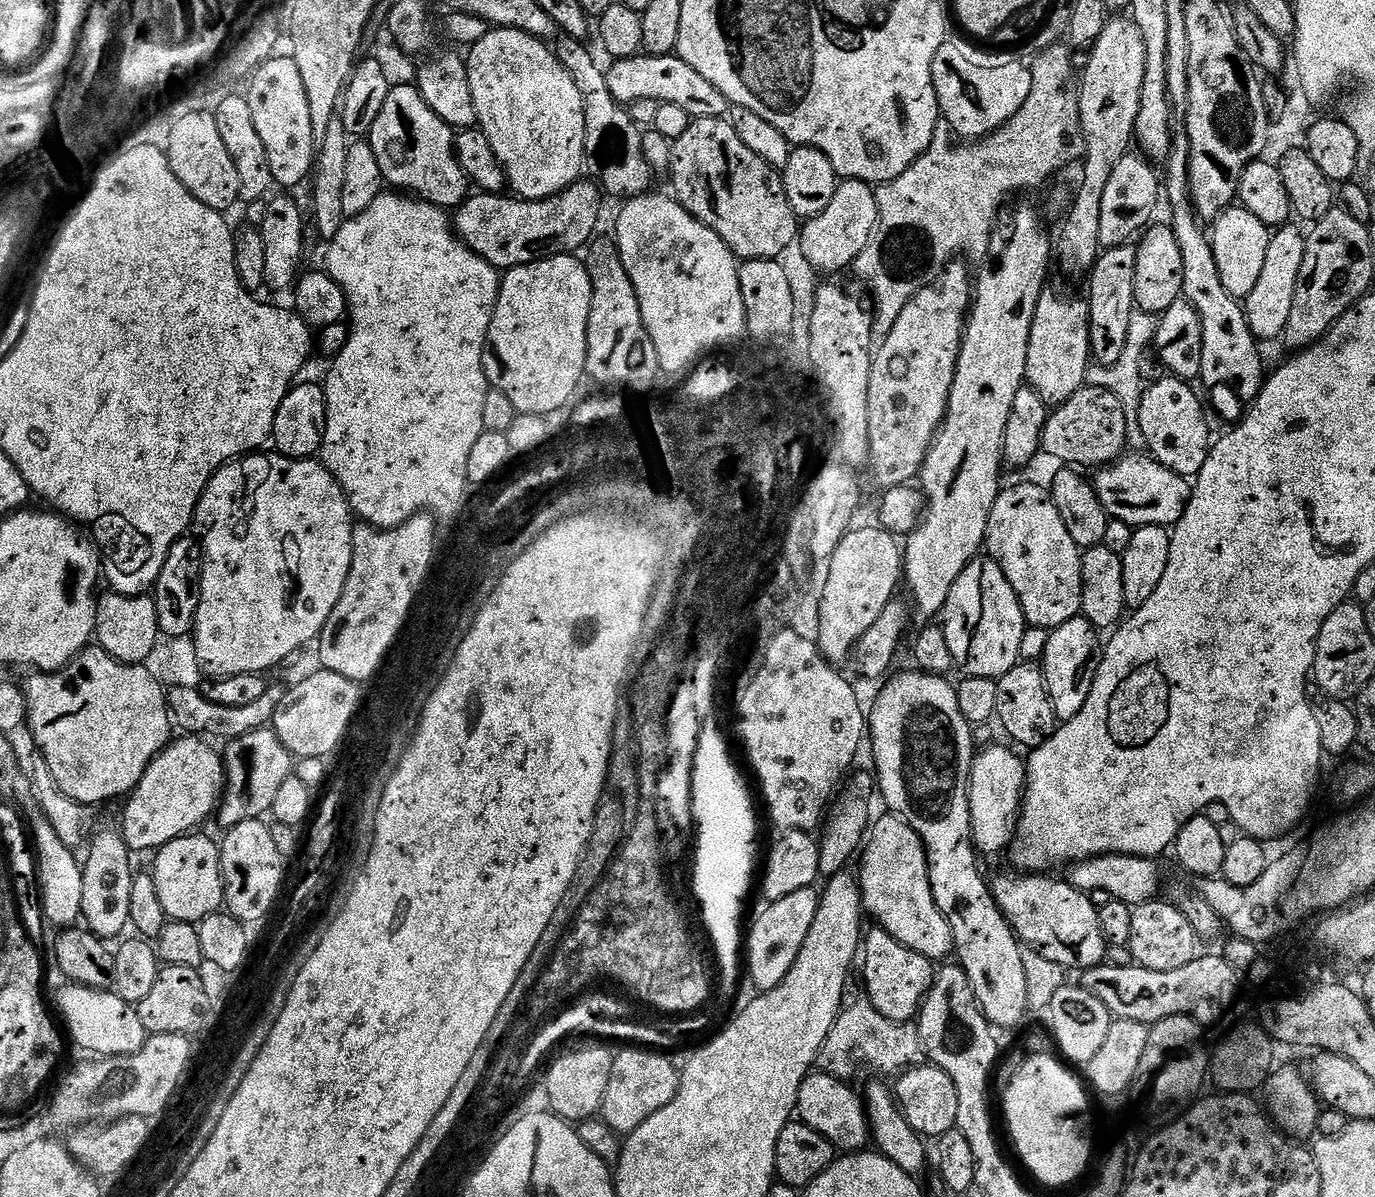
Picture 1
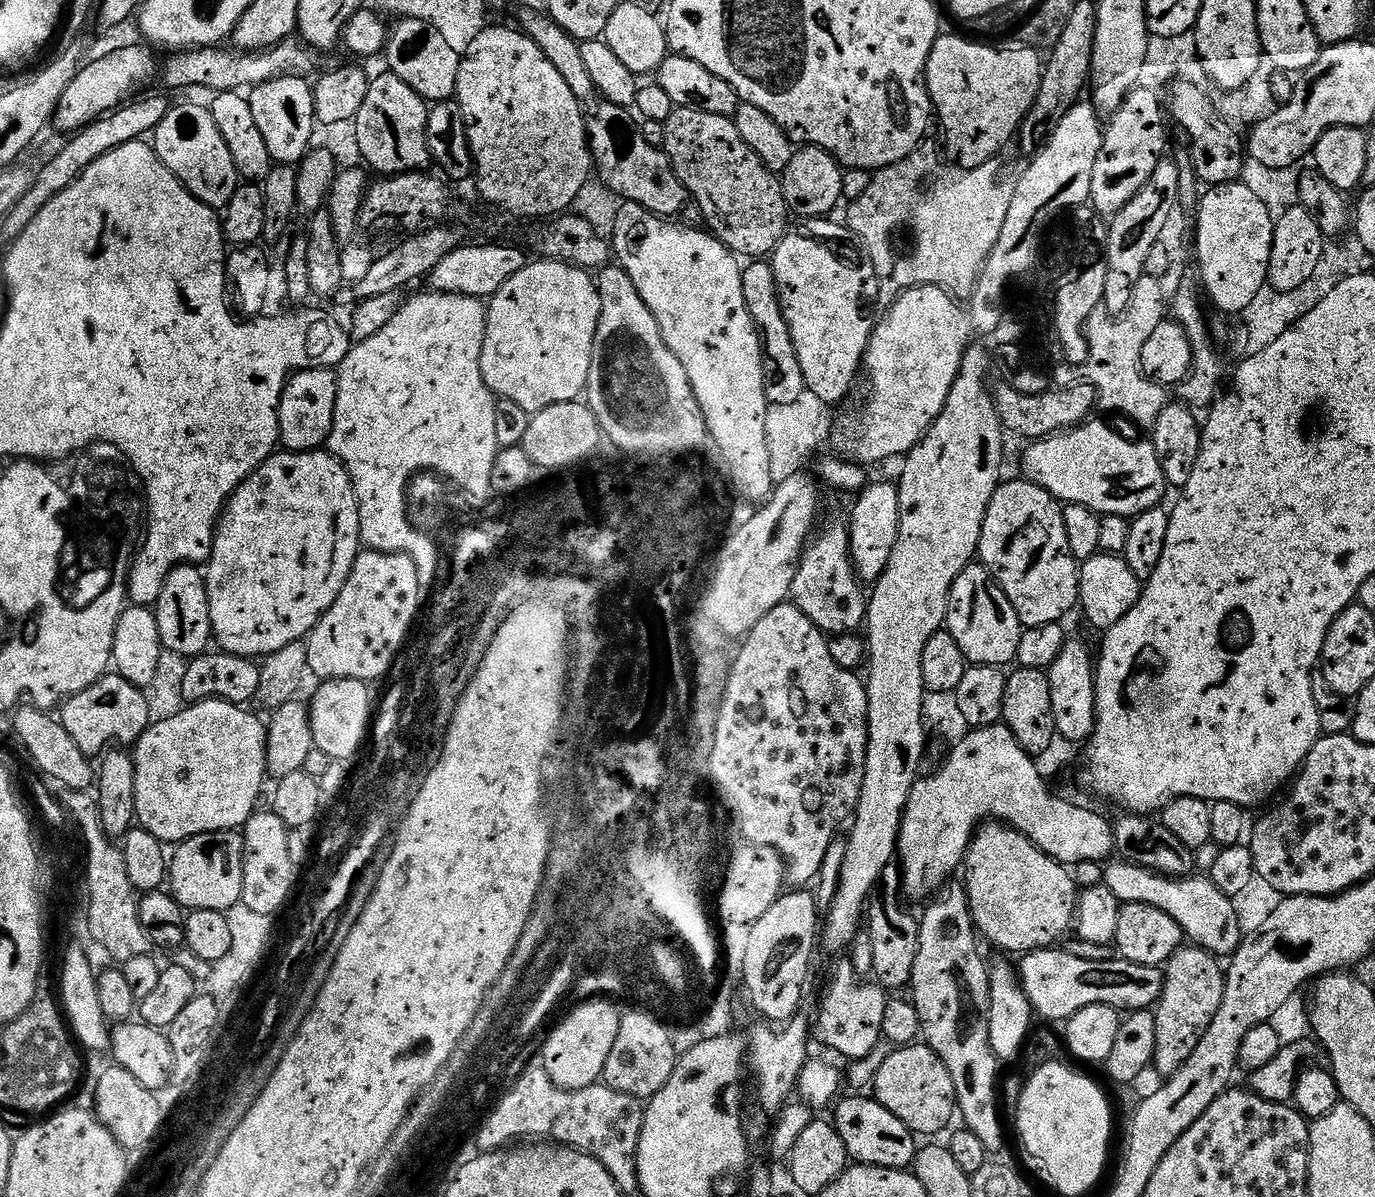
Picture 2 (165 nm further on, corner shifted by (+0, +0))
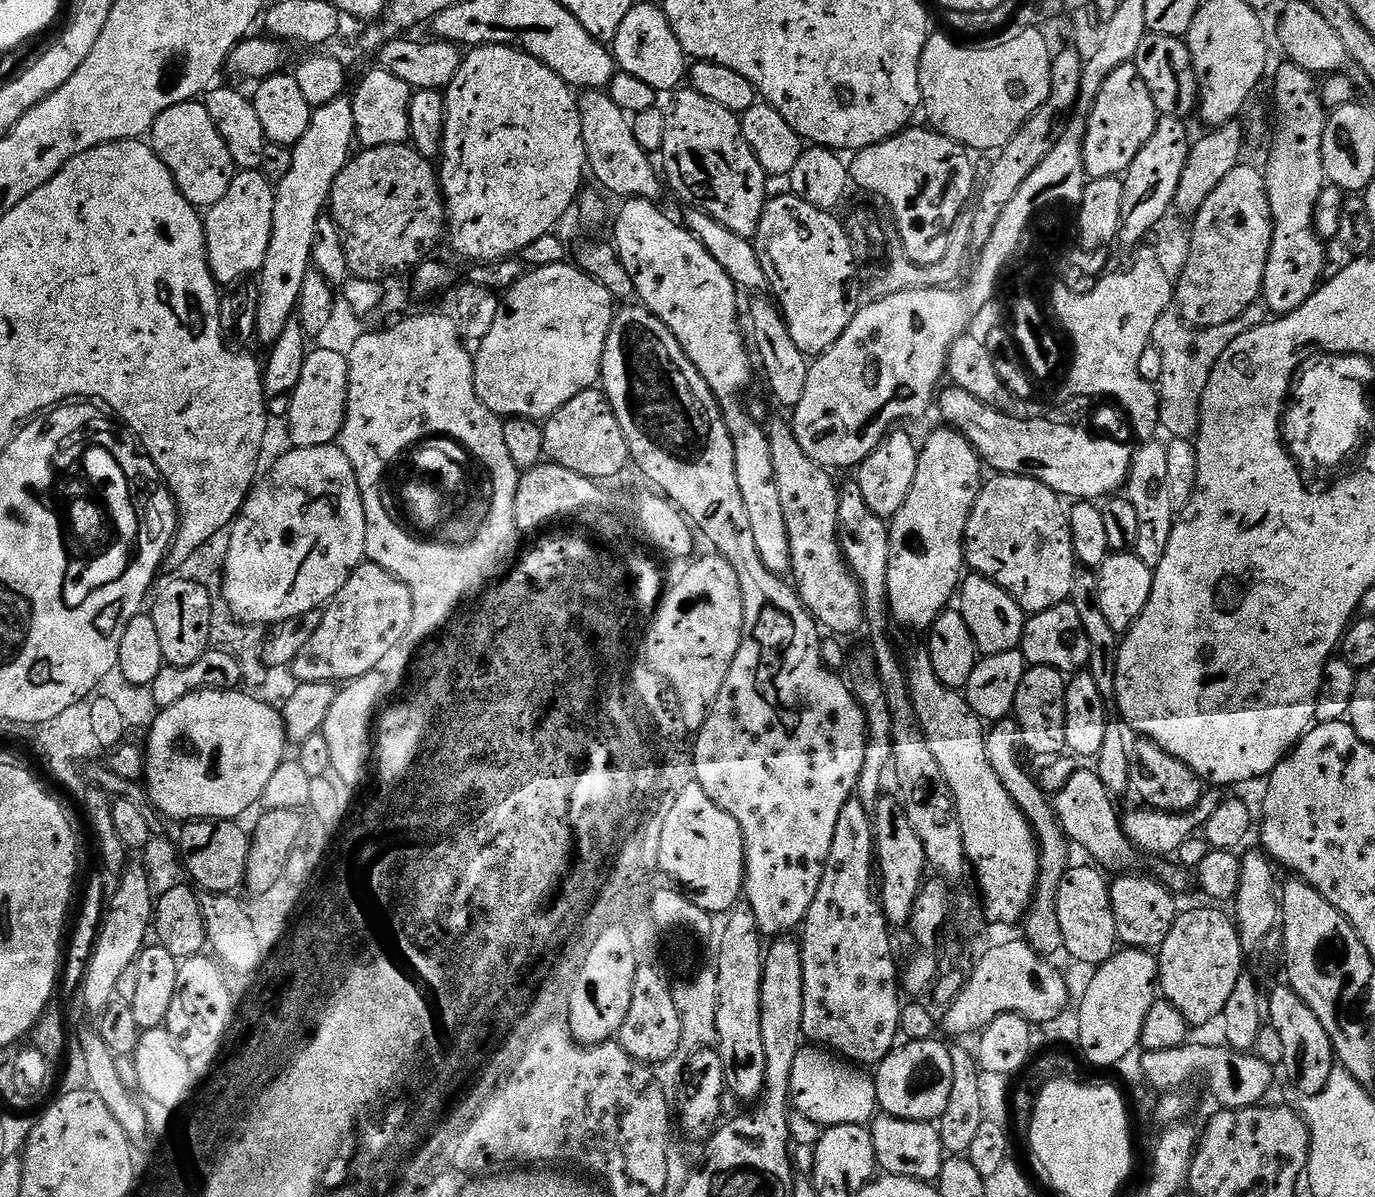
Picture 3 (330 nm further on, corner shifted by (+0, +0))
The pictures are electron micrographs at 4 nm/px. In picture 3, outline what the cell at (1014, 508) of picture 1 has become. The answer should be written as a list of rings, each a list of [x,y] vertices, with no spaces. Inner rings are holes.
[[[996,474],[981,487],[978,498],[970,510],[964,535],[964,562],[975,575],[993,580],[1018,602],[1026,614],[1050,610],[1050,606],[1065,603],[1071,594],[1071,583],[1078,571],[1072,535],[1068,525],[1066,504],[1054,490],[1029,476]]]

